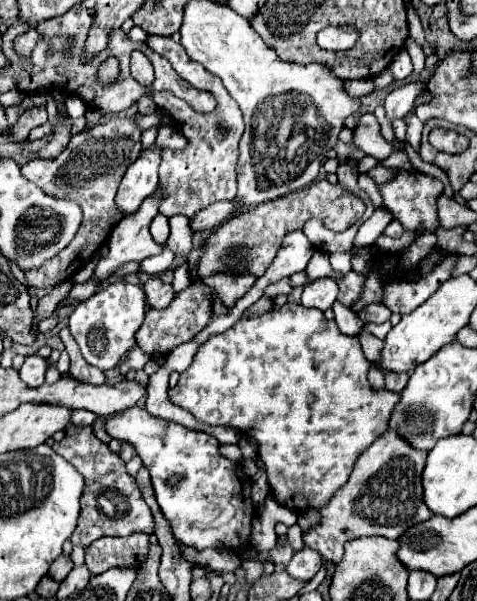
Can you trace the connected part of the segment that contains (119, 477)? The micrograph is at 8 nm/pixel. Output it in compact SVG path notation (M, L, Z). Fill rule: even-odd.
M72 425L66 429L66 437L54 443L52 449L62 455L70 465L74 465L84 475L84 495L78 527L72 533L72 545L88 547L100 537L126 537L128 533L154 533L154 519L148 505L142 499L136 481L126 473L124 461L108 449L106 443L98 441L92 427Z

